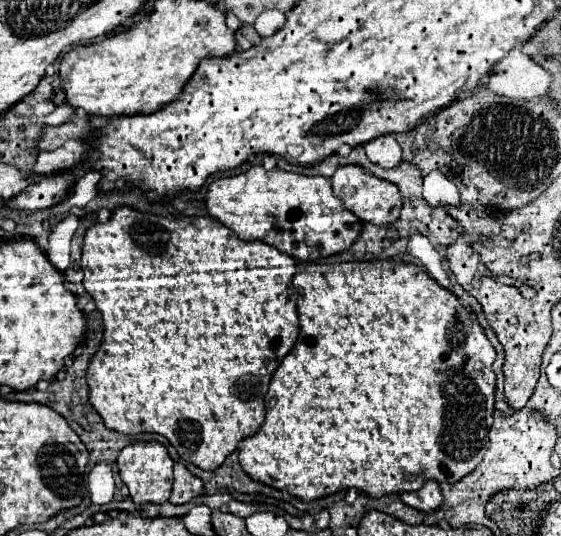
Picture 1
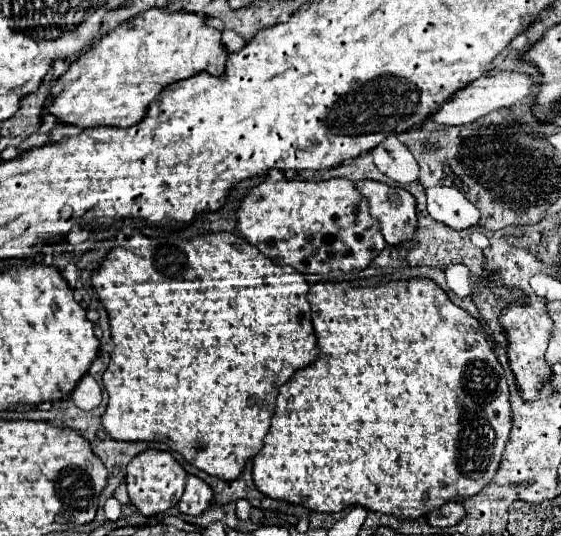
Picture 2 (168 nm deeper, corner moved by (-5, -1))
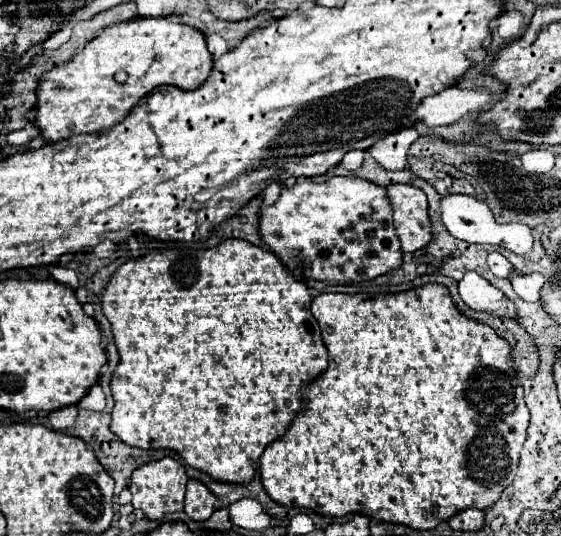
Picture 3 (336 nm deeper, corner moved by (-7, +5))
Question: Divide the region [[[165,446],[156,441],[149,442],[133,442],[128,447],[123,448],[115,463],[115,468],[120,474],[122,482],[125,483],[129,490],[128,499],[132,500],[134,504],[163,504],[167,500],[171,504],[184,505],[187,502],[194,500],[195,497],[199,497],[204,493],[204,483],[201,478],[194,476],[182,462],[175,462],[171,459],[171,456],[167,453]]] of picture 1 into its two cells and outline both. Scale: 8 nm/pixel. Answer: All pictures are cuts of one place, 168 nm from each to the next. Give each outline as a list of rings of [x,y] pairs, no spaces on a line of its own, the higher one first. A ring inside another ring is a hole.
[[[156,441],[133,442],[123,448],[115,463],[115,468],[120,474],[122,482],[129,490],[128,499],[134,504],[163,504],[169,501],[174,479],[175,461],[167,453],[165,446]]]
[[[176,462],[169,502],[175,505],[184,505],[203,493],[204,483],[201,478],[194,476],[182,462]]]

